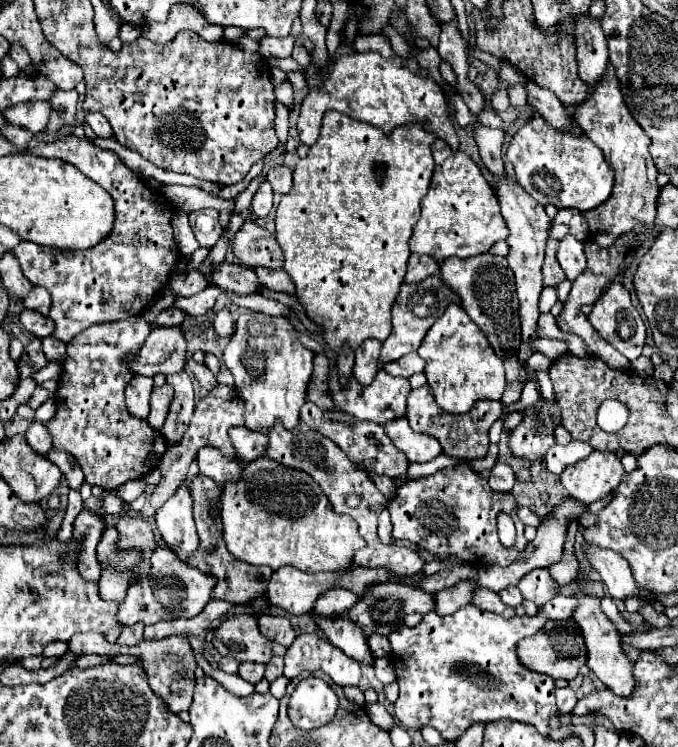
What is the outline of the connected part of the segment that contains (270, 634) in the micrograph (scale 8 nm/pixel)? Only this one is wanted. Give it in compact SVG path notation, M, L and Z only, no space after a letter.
M259 615L259 629L261 633L271 639L273 643L283 645L285 649L291 647L295 641L297 633L287 617L277 617L277 615Z

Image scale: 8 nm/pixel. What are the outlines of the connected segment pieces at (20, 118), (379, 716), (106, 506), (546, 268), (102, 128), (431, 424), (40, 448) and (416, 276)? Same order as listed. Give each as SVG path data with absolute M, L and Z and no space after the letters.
M27 101L27 103L17 103L15 107L7 107L1 115L9 125L23 127L31 133L39 133L51 113L51 103L49 101Z
M373 703L373 705L365 705L365 707L367 707L367 713L369 713L371 721L373 721L375 725L379 725L381 729L389 731L391 727L395 727L395 719L393 719L393 715L391 715L381 703Z
M113 491L113 493L107 493L105 495L105 501L103 501L101 513L102 515L119 514L126 506L126 502Z
M547 239L547 247L545 247L545 263L543 263L543 283L545 287L555 287L561 281L565 281L563 269L559 267L557 259L555 259L555 251L559 247L557 239Z
M87 113L85 115L85 121L95 131L97 137L113 137L111 125L109 125L109 121L101 113Z
M423 385L409 393L405 417L413 431L427 433L427 435L435 437L441 443L445 455L461 457L461 459L481 459L487 455L489 427L499 419L499 415L501 415L501 403L491 401L491 399L483 399L483 401L475 403L475 407L471 407L471 411L467 411L463 415L449 415L435 403L429 385Z
M31 423L31 427L25 433L25 439L29 447L39 455L47 455L51 449L51 435L43 423Z
M411 253L409 265L407 265L407 275L405 283L419 283L439 271L439 263L431 259L431 255L415 255Z

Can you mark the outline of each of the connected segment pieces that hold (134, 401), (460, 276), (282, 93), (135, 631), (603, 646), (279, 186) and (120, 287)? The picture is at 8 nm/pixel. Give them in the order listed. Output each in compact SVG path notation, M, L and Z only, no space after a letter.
M135 375L131 379L131 383L125 389L125 403L127 403L127 409L131 409L131 415L135 415L139 419L147 417L151 389L153 389L153 379L151 377Z
M491 253L467 257L467 259L449 257L441 263L441 279L459 295L461 307L479 325L479 329L485 333L495 353L503 359L507 381L513 379L525 381L527 373L523 371L521 361L513 353L515 349L509 347L509 345L521 345L521 335L519 335L519 301L515 295L515 279L511 275L507 259Z
M288 80L283 81L281 85L274 91L275 97L281 101L288 108L292 109L294 106L293 88Z
M135 623L135 625L131 625L131 627L125 627L123 629L123 633L119 635L119 639L117 639L117 643L119 645L135 645L135 643L141 643L143 641L143 623Z
M577 593L573 595L579 601L579 607L573 613L573 619L577 621L577 625L583 631L585 643L587 643L587 665L589 669L595 673L595 677L607 687L611 689L615 695L619 697L631 697L631 693L635 691L635 677L633 677L633 663L629 661L629 657L623 651L623 645L619 643L621 635L615 629L615 625L609 621L609 617L601 611L601 601L595 597L589 597L585 593Z
M277 167L277 169L271 169L267 173L267 181L271 183L273 191L275 193L287 193L291 189L291 177L293 177L293 171L289 167Z
M75 135L57 139L53 143L39 143L33 149L35 155L41 157L57 157L71 165L75 165L81 173L85 173L89 179L93 179L97 185L101 185L115 201L115 227L109 237L105 237L99 245L85 249L85 251L55 251L51 247L41 247L31 241L21 241L13 253L21 261L23 275L39 287L45 287L51 293L51 309L47 317L55 323L55 331L51 337L69 343L77 333L83 329L95 325L95 323L107 323L107 321L123 321L127 317L141 315L143 309L153 301L153 297L167 285L171 271L175 269L179 261L179 249L173 239L173 227L171 219L175 213L175 207L165 199L163 193L149 189L145 179L135 175L113 151L105 151L95 147L87 137L79 139Z

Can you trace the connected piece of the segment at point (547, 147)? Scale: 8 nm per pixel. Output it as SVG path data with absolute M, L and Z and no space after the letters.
M533 117L513 135L513 141L507 149L507 159L513 165L515 179L519 181L519 185L541 205L555 205L557 209L589 211L605 203L613 189L613 169L611 165L607 165L601 149L587 135L575 137L569 133L561 133L551 125L547 125L541 117Z

